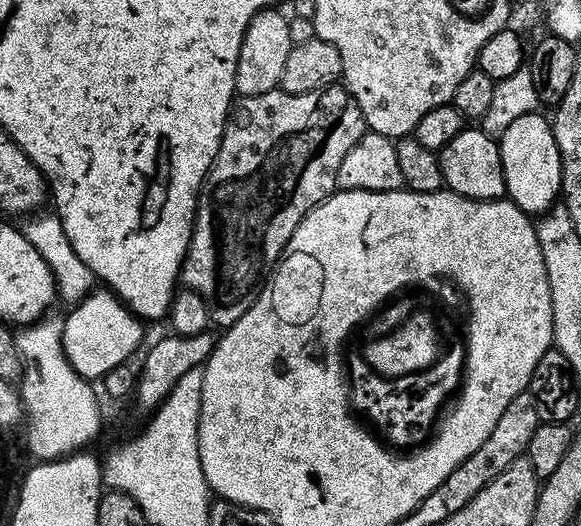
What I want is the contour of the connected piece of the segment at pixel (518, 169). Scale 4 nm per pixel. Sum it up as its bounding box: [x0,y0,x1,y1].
[501,111,561,214]

